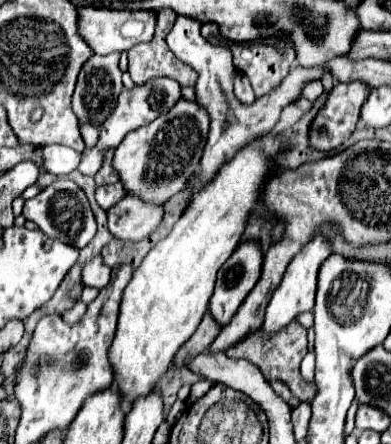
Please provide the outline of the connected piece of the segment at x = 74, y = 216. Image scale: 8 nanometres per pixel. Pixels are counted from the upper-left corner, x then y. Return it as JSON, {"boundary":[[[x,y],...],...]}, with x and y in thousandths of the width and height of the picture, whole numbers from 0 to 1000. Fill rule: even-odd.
{"boundary":[[[179,403],[138,408],[133,417],[113,421],[102,439],[87,448],[72,448],[61,462],[61,489],[72,498],[87,498],[107,525],[138,538],[159,538],[159,547],[189,552],[194,561],[220,556],[235,534],[246,529],[246,493],[235,484],[235,471],[225,462],[225,448],[215,430]]]}

